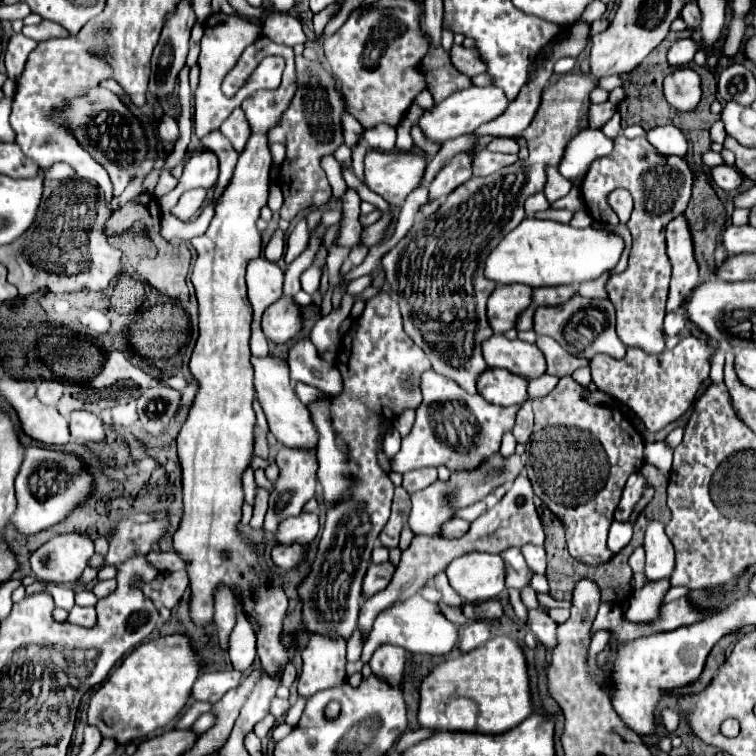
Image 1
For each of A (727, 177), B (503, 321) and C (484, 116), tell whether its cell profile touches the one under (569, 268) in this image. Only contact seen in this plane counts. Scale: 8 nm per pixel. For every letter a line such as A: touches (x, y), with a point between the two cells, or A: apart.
A: apart
B: touches (518, 283)
C: apart

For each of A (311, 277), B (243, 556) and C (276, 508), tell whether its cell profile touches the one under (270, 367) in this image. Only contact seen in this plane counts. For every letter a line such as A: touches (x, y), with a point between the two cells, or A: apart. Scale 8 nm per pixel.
A: apart
B: touches (253, 376)
C: touches (295, 448)

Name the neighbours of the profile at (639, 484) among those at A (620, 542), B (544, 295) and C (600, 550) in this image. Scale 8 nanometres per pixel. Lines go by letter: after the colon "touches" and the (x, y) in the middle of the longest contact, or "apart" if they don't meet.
A: touches (621, 521)
B: apart
C: touches (622, 492)

